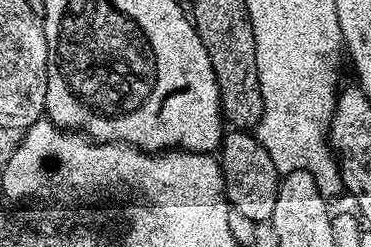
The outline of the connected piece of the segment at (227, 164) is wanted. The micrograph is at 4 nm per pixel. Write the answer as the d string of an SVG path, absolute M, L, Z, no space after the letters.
M232 129L225 134L219 148L218 158L224 174L224 195L228 199L229 208L255 223L266 223L274 213L274 201L278 197L278 189L282 178L276 170L274 161L270 161L270 153L256 140L255 134L244 129Z

